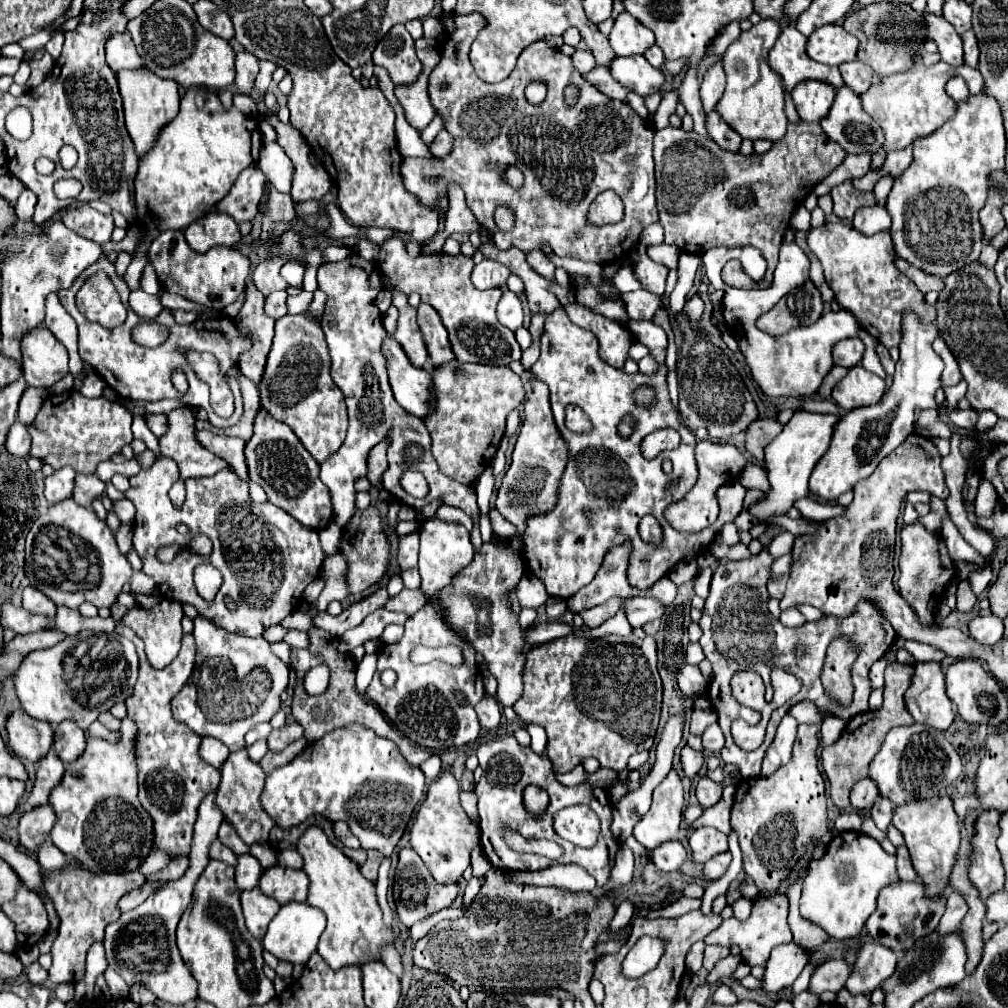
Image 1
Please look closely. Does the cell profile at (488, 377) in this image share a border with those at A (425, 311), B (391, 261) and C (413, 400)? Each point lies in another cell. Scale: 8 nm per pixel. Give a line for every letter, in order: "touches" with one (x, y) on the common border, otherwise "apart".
A: touches (442, 364)
B: touches (481, 362)
C: touches (433, 393)

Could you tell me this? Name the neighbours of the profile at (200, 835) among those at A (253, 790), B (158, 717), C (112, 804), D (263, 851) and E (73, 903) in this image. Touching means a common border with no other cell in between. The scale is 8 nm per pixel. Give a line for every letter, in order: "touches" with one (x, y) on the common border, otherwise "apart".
A: touches (218, 807)
B: touches (195, 821)
C: apart
D: apart
E: touches (108, 924)

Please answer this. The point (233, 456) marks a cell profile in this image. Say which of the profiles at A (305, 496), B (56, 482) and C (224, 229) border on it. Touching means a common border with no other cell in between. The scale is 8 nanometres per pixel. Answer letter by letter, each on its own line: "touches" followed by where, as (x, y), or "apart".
A: touches (245, 461)
B: apart
C: apart

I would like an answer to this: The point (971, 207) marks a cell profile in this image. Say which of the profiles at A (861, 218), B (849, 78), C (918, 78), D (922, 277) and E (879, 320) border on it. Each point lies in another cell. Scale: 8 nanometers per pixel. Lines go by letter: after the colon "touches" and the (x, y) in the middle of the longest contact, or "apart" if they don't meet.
A: touches (889, 216)
B: apart
C: touches (939, 127)
D: touches (919, 268)
E: touches (892, 243)

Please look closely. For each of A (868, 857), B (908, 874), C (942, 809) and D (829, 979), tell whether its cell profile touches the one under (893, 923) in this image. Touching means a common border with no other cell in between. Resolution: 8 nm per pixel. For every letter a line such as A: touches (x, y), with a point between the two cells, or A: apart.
A: touches (877, 901)
B: touches (908, 880)
C: touches (926, 890)
D: apart

